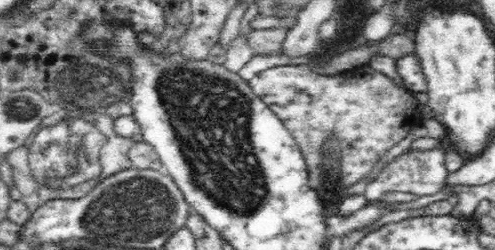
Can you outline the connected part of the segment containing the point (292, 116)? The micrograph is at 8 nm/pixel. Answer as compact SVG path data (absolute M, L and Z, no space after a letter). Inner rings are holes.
M309 64L275 66L257 73L250 79L250 85L290 129L302 148L311 177L322 166L322 143L332 135L345 142L343 179L348 186L364 178L379 156L403 140L410 128L422 119L413 105L413 93L397 87L389 77L371 66L349 78L342 74L320 74Z

